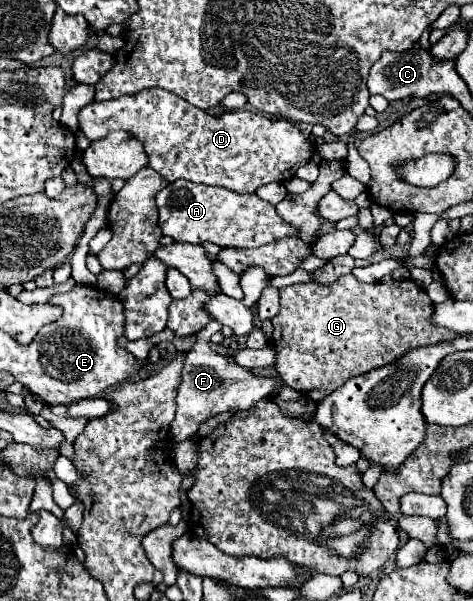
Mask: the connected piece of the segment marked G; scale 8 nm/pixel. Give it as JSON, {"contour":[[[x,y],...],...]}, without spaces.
{"contour":[[[343,275],[329,285],[301,283],[283,287],[279,293],[281,309],[273,317],[273,341],[271,341],[275,347],[275,369],[291,389],[305,393],[317,403],[355,375],[363,375],[377,367],[385,367],[411,349],[445,341],[451,343],[457,337],[453,331],[431,323],[435,305],[427,297],[425,289],[415,285],[411,279],[403,281],[391,279],[385,283],[379,281],[367,285],[357,281],[353,275]]]}

